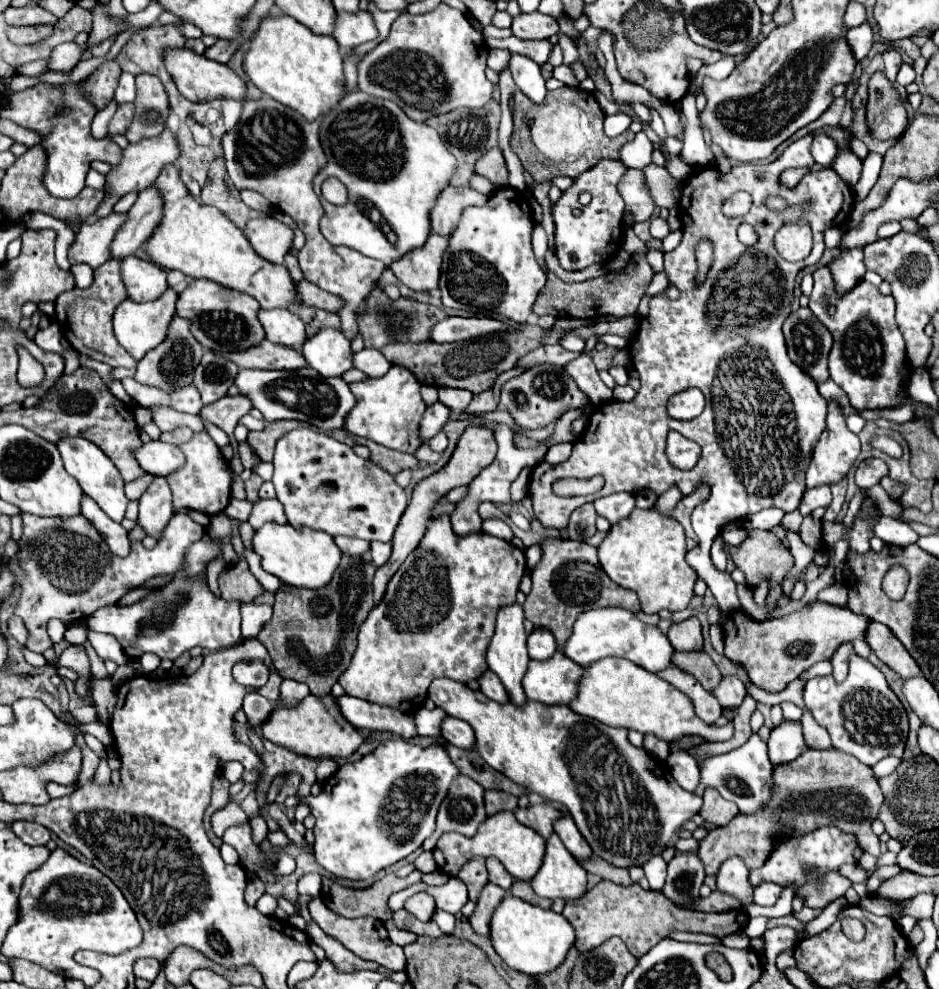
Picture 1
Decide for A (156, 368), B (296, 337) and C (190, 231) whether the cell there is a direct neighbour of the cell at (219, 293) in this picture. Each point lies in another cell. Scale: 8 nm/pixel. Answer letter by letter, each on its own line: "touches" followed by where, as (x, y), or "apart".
A: touches (190, 331)
B: touches (260, 323)
C: touches (229, 287)

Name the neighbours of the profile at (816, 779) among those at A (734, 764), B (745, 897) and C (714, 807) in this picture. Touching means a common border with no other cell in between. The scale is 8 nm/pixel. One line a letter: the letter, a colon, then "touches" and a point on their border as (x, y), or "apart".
A: touches (767, 797)
B: touches (737, 858)
C: touches (728, 822)

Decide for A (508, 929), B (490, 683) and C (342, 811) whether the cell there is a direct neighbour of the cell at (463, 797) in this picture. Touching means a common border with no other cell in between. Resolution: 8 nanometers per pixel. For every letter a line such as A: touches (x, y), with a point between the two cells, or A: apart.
A: apart
B: apart
C: touches (438, 808)

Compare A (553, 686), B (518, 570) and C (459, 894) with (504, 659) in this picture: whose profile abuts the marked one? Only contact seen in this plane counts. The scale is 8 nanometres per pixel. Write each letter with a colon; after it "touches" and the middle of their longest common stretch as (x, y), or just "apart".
A: touches (522, 680)
B: touches (492, 632)
C: apart

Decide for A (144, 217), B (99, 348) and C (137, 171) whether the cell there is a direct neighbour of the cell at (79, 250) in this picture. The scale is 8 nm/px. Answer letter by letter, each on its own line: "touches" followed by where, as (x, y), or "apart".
A: touches (114, 235)
B: touches (102, 264)
C: touches (103, 217)

